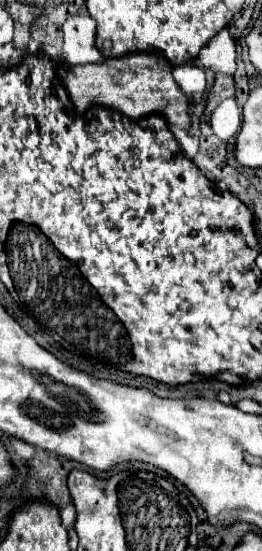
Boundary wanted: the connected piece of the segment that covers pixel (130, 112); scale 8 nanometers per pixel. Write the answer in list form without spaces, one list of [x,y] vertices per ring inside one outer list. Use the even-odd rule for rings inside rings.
[[[134,52],[120,58],[104,60],[100,66],[66,66],[60,70],[60,78],[64,78],[64,86],[68,90],[68,96],[72,98],[72,104],[76,110],[84,112],[90,104],[100,102],[100,106],[112,106],[114,110],[120,110],[128,118],[142,118],[146,114],[164,114],[170,124],[190,130],[190,98],[180,90],[180,86],[172,78],[172,66],[160,56],[160,54],[146,54],[146,52]]]

